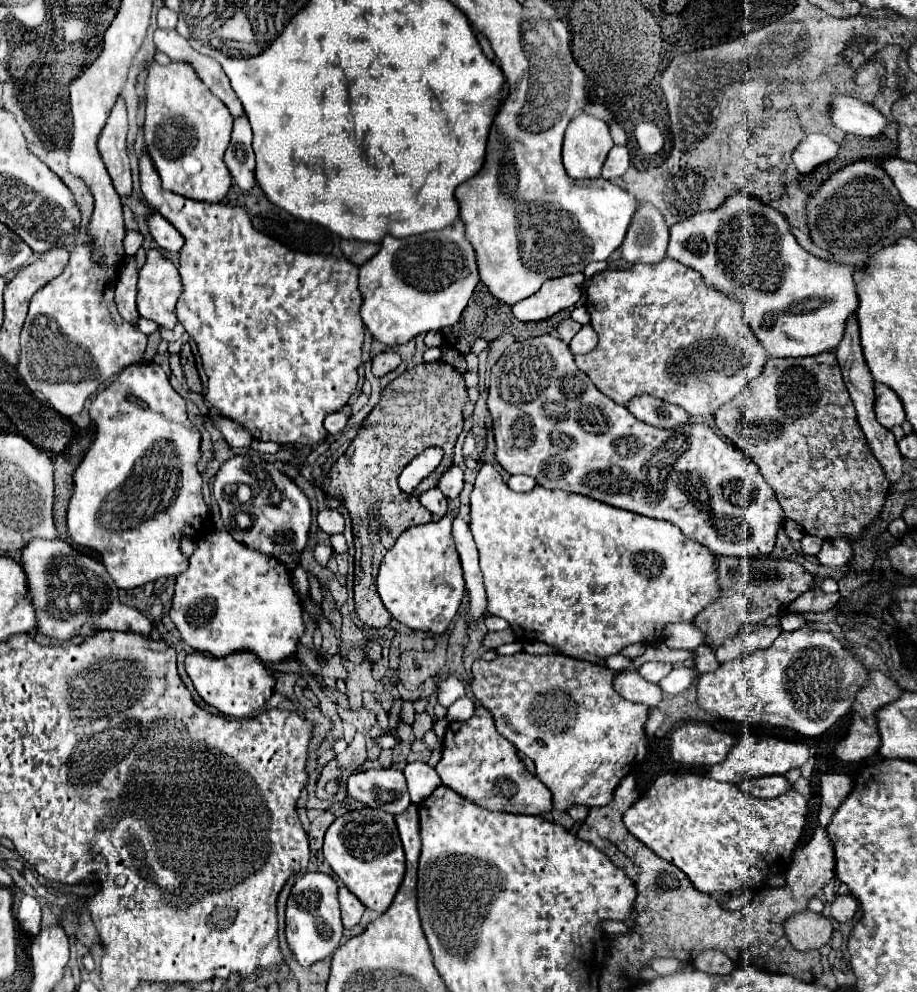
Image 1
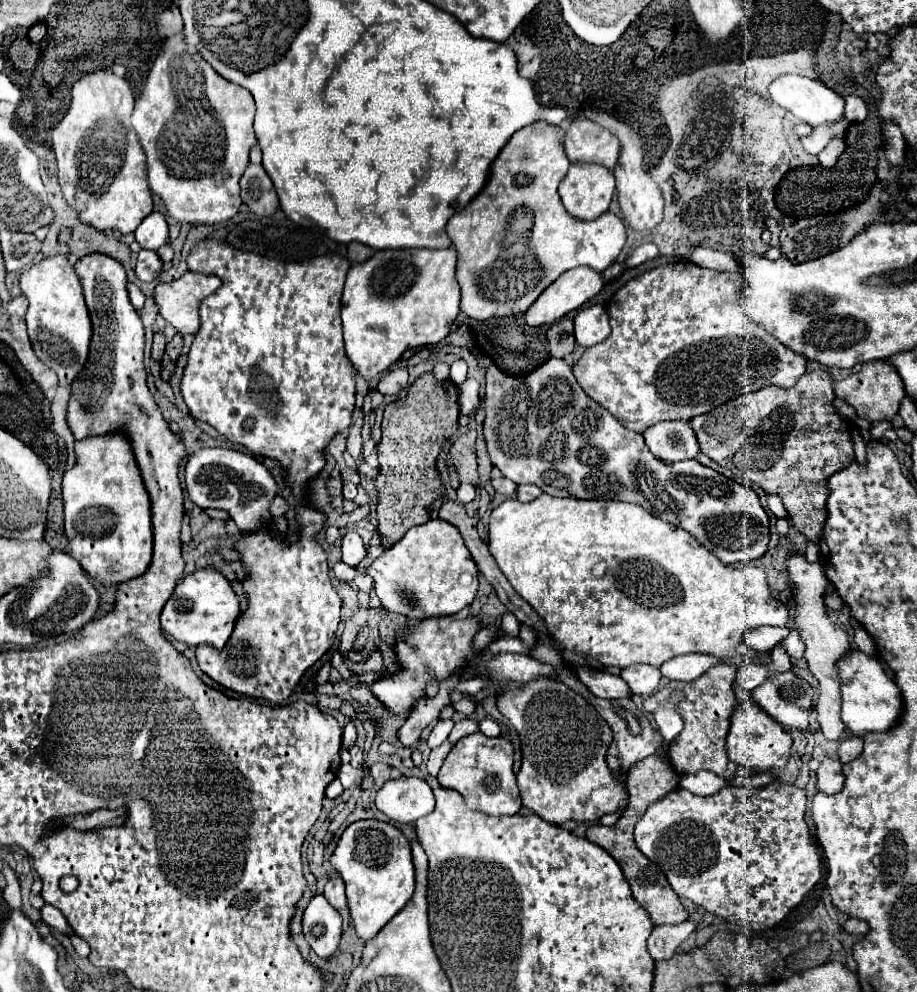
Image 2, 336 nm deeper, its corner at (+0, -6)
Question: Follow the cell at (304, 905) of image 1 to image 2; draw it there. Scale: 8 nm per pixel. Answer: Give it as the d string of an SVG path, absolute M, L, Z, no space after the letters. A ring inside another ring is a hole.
M315 895L303 911L303 935L321 959L335 953L341 939L341 915L335 907L329 907L323 895Z

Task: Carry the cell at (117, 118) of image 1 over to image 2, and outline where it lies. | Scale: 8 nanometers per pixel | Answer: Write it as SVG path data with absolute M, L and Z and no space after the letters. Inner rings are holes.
M105 69L105 71L93 71L93 73L87 73L83 75L81 79L77 79L71 87L71 105L65 113L65 117L59 121L59 125L55 125L55 129L51 131L51 147L53 147L53 153L55 153L55 161L57 161L57 179L59 179L59 187L63 191L63 197L67 201L67 205L77 213L79 221L83 225L89 225L97 231L119 231L123 235L127 233L133 233L137 229L137 225L153 211L153 197L151 197L151 189L149 189L149 183L147 183L147 175L145 175L145 153L141 151L141 143L137 139L137 133L133 131L131 127L131 113L133 113L133 105L135 105L135 97L133 97L133 91L127 83L127 79L123 77L117 77L113 71Z

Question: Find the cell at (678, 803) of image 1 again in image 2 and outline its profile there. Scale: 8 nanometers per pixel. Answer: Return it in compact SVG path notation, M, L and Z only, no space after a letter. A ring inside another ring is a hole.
M783 781L753 789L727 785L723 791L717 791L717 795L707 797L675 789L653 803L635 825L635 843L649 861L661 865L661 871L677 895L723 917L727 923L759 932L783 921L821 879L821 857L805 823L805 803L805 791Z

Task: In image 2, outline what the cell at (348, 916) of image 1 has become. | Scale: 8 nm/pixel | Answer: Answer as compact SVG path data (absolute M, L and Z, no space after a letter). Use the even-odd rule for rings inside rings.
M339 875L329 877L329 881L325 883L325 889L323 889L323 895L325 895L325 899L327 899L335 909L343 909L343 907L347 907L345 885L343 885L343 879L341 879Z

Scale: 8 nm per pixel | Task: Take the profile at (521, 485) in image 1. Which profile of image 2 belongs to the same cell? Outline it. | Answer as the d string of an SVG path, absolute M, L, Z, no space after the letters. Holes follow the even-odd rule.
M519 485L519 489L517 489L517 499L519 499L521 503L529 503L529 501L537 499L541 493L543 493L543 491L541 491L537 485Z

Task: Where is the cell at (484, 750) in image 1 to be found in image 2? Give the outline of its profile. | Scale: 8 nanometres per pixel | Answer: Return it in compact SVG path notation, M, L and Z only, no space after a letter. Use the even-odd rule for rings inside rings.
M477 731L459 739L443 761L437 781L441 787L457 791L473 811L485 815L515 815L521 809L519 789L513 773L513 745L503 737L491 739Z

